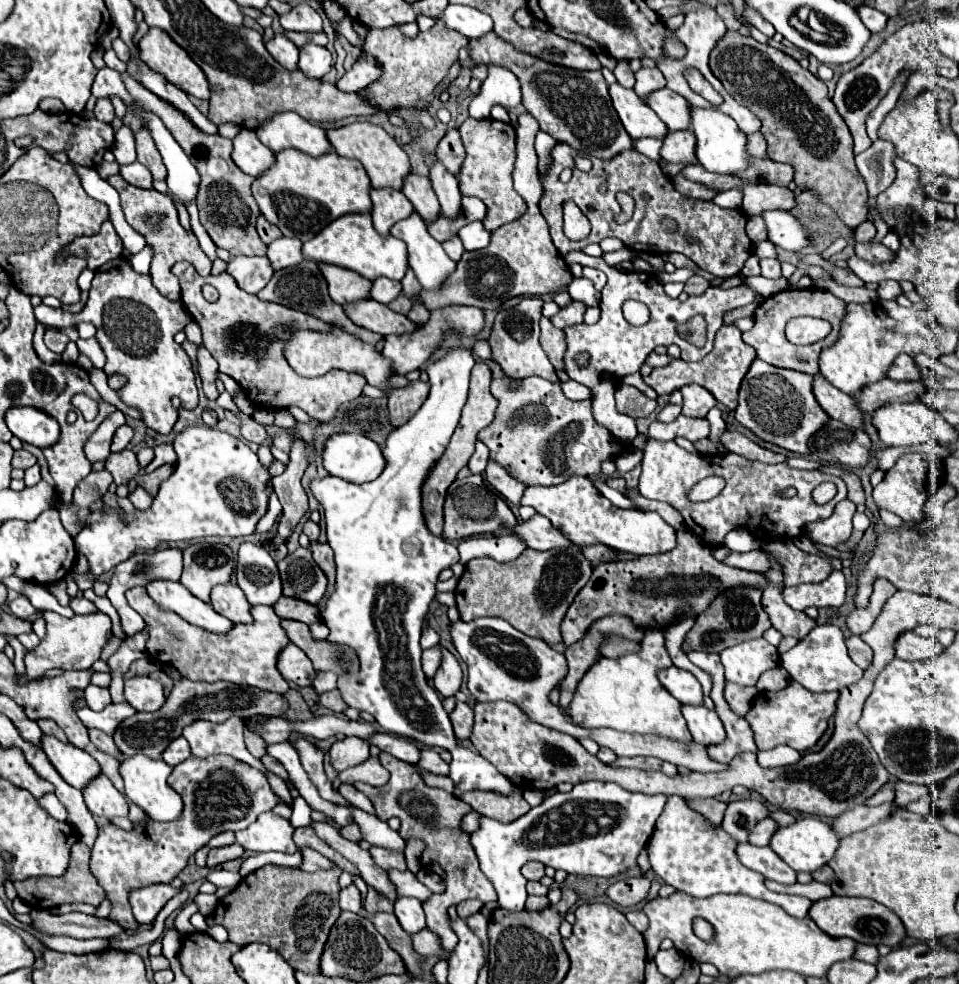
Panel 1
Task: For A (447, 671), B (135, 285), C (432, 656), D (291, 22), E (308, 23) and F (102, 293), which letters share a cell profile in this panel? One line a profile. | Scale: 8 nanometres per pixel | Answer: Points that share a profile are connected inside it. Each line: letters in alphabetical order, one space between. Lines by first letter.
A
B F
C
D E

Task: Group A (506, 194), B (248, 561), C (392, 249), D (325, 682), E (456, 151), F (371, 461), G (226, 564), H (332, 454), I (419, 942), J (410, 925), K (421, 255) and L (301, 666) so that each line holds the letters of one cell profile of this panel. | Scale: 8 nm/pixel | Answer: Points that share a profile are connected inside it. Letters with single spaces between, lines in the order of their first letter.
A
B
C
D
E
F H
G
I
J
K
L

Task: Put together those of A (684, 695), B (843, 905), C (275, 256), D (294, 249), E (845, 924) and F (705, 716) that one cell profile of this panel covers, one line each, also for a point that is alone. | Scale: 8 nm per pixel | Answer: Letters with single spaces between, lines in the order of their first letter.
A
B E
C D
F

